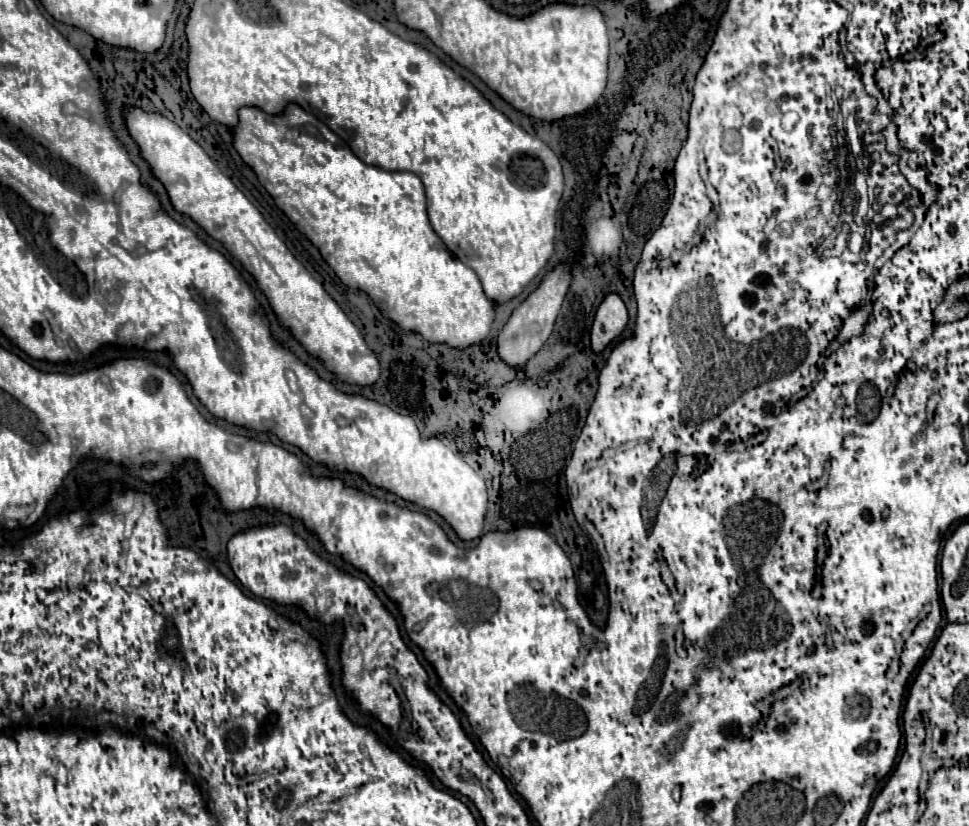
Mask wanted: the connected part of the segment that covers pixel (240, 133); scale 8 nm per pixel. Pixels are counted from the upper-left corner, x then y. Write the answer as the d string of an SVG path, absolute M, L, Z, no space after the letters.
M291 104L283 116L269 116L259 108L241 108L239 110L239 124L233 132L233 144L235 150L239 152L239 156L255 170L259 182L265 186L265 190L271 194L271 198L275 200L275 204L289 216L289 220L319 248L321 256L325 258L325 262L335 270L335 274L339 276L339 280L355 290L363 290L371 296L371 300L381 306L379 310L383 312L383 316L391 318L393 322L397 322L403 330L411 330L411 332L419 332L423 338L427 338L429 342L441 342L441 344L449 344L455 348L465 348L471 346L475 342L481 342L489 336L491 330L491 322L493 322L493 302L485 296L481 282L477 278L477 274L465 266L459 258L455 258L455 254L451 254L451 250L447 250L447 246L441 242L441 238L433 232L429 218L427 218L427 204L425 204L425 188L421 184L421 180L413 174L413 172L385 172L377 166L369 166L365 162L361 162L351 150L349 146L337 138L337 134L333 134L325 124L321 124L321 120L317 120L313 114L305 112L303 108L299 108L297 104Z

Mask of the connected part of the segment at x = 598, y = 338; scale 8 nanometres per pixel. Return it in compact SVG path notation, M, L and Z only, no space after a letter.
M607 294L595 312L591 326L591 348L593 352L603 352L605 346L617 338L627 326L629 314L623 300L617 294Z

